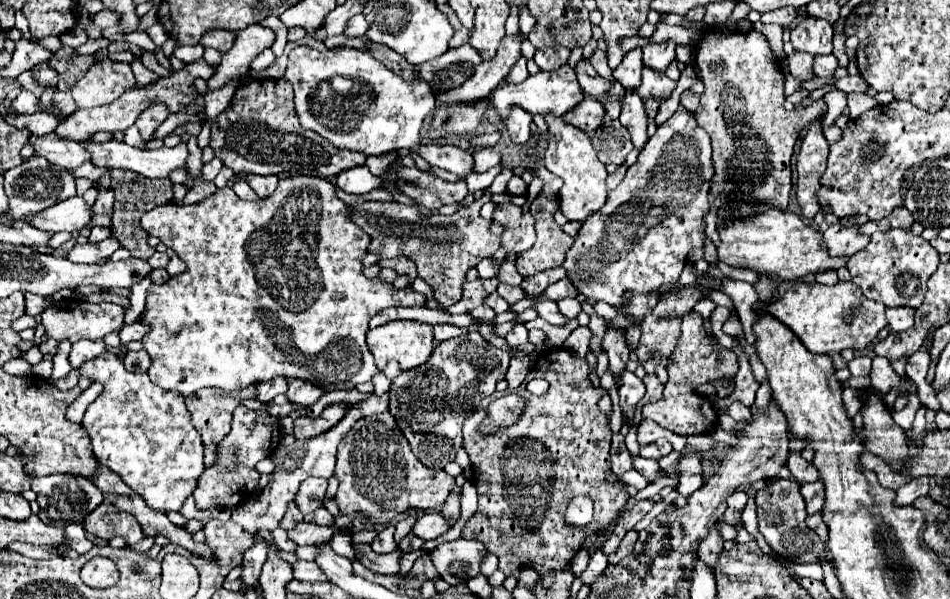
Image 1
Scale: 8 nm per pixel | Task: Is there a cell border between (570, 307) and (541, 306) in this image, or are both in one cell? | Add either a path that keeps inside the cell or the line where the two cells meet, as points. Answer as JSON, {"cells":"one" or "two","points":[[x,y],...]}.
{"cells":"two","points":[[557,302],[558,309],[560,309],[560,313],[564,317],[566,317],[566,319],[569,320]]}

